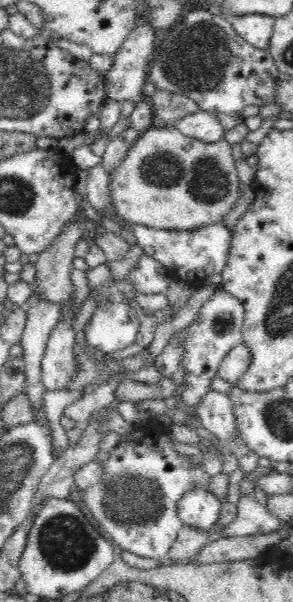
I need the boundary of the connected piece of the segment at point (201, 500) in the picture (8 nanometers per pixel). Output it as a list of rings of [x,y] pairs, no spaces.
[[[193,490],[178,500],[178,515],[183,525],[210,532],[218,529],[221,502],[208,490]]]

